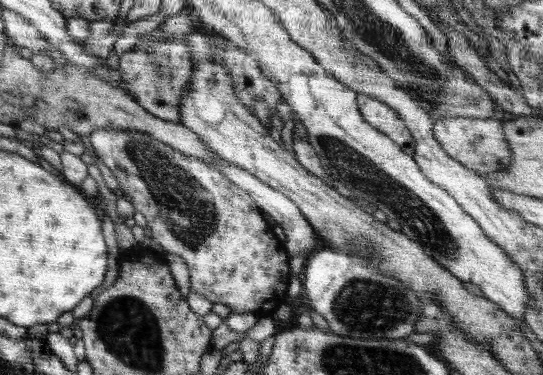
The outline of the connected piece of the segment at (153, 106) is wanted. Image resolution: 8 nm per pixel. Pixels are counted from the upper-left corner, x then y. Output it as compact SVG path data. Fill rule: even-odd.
M186 35L163 39L150 51L133 49L123 53L119 59L118 71L122 76L124 88L136 98L139 106L157 118L180 123L180 100L188 90L192 64L189 47L186 45Z

